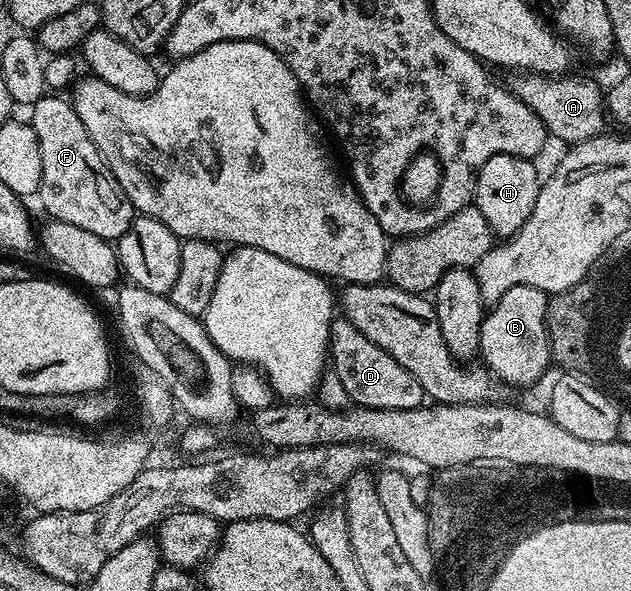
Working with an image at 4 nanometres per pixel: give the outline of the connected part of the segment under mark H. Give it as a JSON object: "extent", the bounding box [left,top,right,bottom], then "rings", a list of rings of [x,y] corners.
{"extent":[474,154,542,235],"rings":[[[492,154],[480,165],[476,176],[474,205],[488,221],[493,235],[511,235],[532,215],[542,185],[541,175],[536,175],[536,164],[527,158],[519,158],[517,154]]]}

